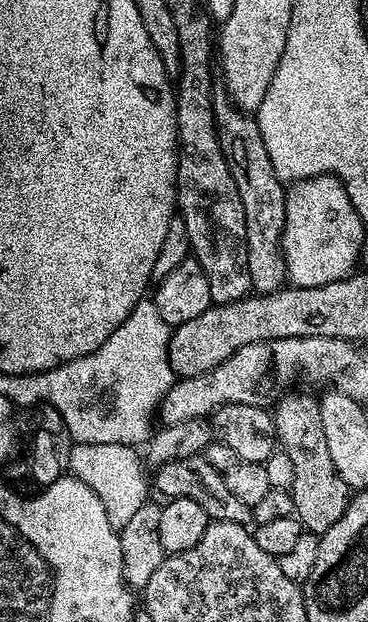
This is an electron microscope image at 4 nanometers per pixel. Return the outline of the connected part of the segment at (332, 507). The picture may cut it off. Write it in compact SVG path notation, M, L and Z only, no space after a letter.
M295 390L280 394L274 404L275 437L289 461L293 461L293 485L289 490L295 506L294 516L308 532L320 536L341 521L341 513L345 513L351 504L352 492L345 481L341 481L337 469L333 469L329 445L325 442L325 432L321 430L319 399Z

